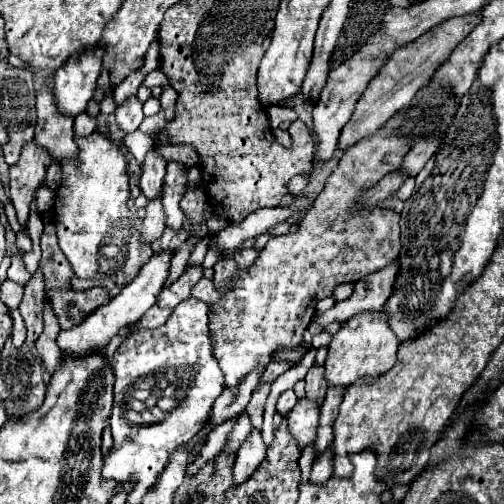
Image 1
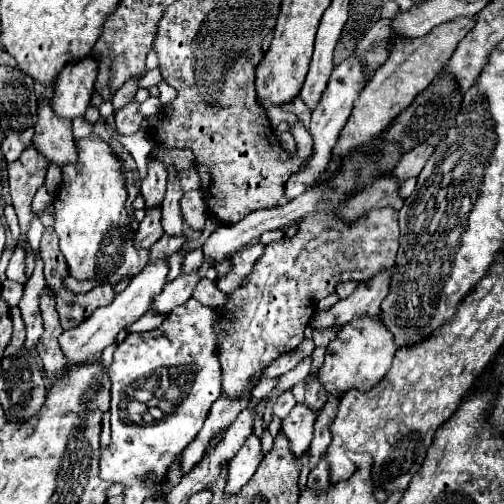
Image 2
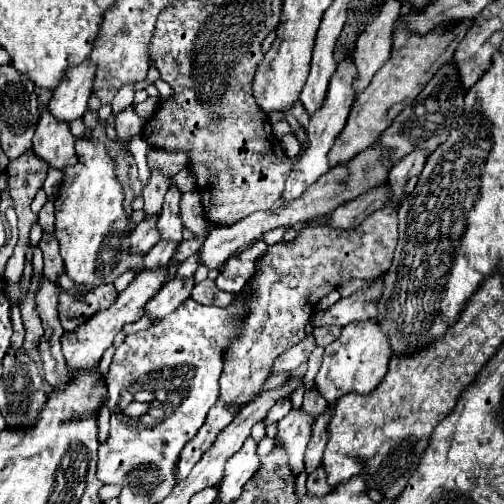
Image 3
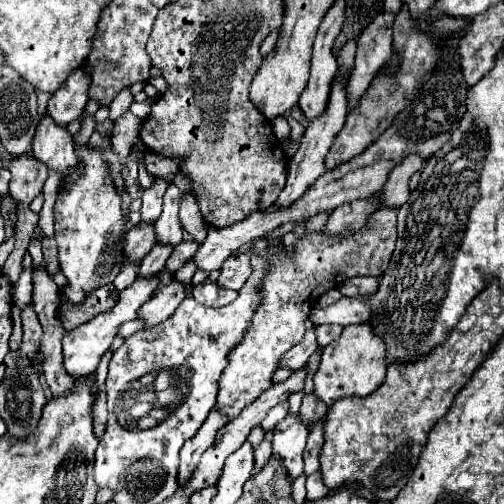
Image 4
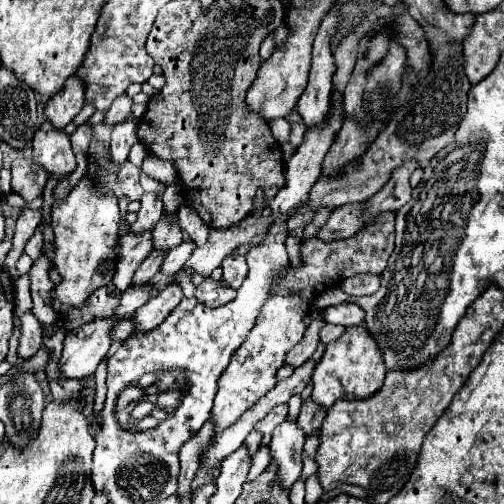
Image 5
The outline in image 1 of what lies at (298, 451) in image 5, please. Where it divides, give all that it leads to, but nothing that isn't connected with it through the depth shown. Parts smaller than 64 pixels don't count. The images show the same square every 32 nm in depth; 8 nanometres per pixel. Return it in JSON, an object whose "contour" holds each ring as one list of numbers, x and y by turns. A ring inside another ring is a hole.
{"contour":[[308,398,298,400,288,414,288,424,300,448,306,448,310,442,316,440,316,430,320,424,320,404]]}

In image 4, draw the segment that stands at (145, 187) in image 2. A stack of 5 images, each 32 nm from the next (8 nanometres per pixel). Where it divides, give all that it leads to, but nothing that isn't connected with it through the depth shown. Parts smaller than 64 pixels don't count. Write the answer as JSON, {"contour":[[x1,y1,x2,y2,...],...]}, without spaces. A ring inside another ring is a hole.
{"contour":[[154,178,154,186,144,190,142,194,142,222,152,222,162,212,162,196,168,188,168,182,162,178]]}

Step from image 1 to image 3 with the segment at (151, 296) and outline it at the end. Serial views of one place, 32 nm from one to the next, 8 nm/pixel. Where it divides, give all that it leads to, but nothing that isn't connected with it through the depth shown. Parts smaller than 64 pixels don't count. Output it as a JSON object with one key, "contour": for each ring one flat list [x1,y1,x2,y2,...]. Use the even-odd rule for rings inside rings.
{"contour":[[160,266,160,268,154,268,154,270,142,270,140,274,136,274,132,284,128,284,128,288,118,294,116,302,110,308,98,310,92,318,88,318,78,328,74,328,70,332,64,332,64,336,60,338,60,344,62,344,62,352,64,352,64,358,66,358,66,364,68,364,68,368,72,372,98,366,102,352,108,346,112,346,114,336,122,330,122,326,130,324,130,322,136,322,144,314,144,304,148,304,152,300,152,296,162,288,164,278,166,278,166,270,168,270,166,266]]}

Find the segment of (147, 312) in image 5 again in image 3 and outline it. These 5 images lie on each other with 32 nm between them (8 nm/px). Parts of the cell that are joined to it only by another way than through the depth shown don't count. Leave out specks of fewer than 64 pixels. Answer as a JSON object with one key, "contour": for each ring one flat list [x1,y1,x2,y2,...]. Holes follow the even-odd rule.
{"contour":[[194,276,190,278,174,278,168,284,162,286,162,290,148,302,146,306,146,316,154,320,162,320,168,314,172,314,184,300,190,298,192,288,194,288]]}

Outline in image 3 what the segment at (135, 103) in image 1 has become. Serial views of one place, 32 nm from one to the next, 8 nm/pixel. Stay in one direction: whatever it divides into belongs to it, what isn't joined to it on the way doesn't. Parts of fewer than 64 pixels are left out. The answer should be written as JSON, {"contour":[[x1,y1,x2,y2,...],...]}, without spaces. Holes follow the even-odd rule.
{"contour":[[134,104,124,108,120,114,116,114,116,134,118,134,118,142,122,146,122,152,126,152,126,144,124,144,124,138,130,138,134,134,138,134,144,126,144,118,140,118,136,112,134,112]]}

